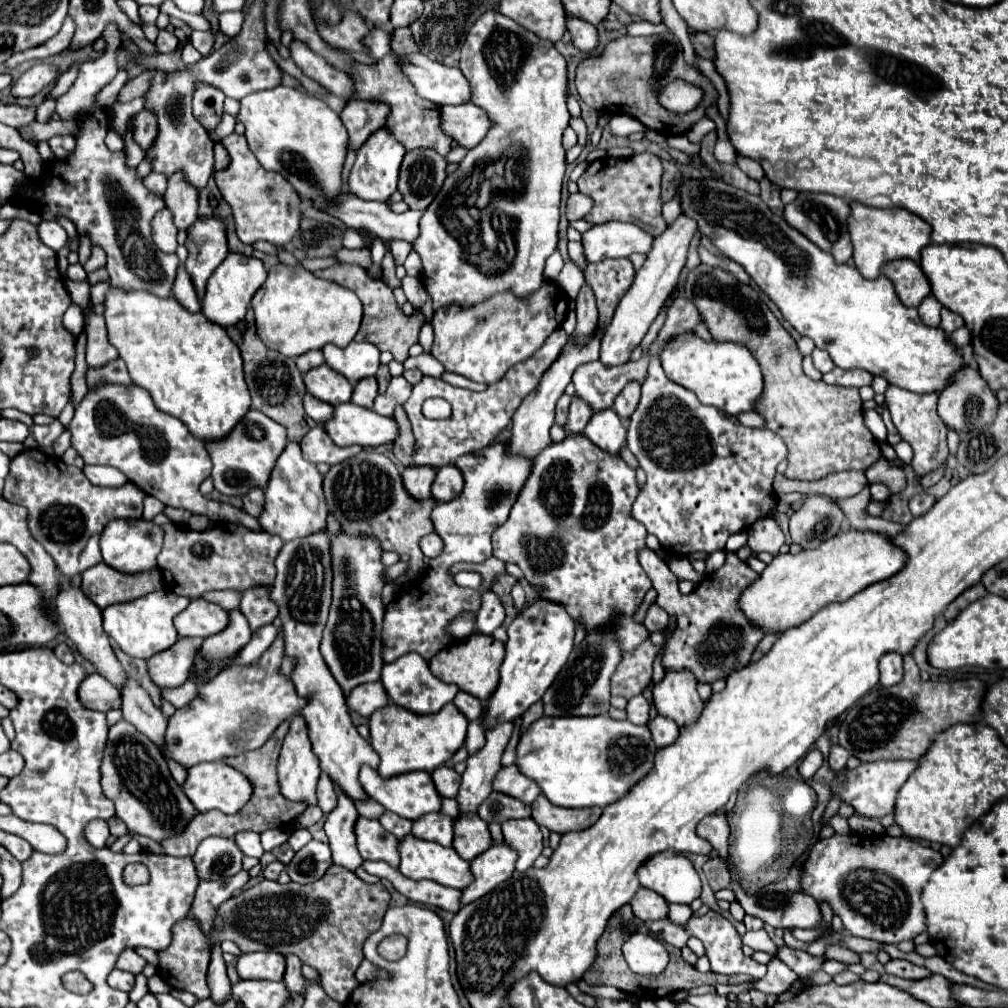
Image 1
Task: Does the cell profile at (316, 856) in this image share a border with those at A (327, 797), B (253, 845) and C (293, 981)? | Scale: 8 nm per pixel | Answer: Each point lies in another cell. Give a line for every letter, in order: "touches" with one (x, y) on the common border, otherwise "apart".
A: apart
B: apart
C: apart

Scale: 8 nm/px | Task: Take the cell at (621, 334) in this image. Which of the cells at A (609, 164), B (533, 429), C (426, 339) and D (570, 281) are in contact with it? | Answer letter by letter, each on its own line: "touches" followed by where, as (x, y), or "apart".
A: touches (662, 232)
B: touches (599, 346)
C: apart
D: apart

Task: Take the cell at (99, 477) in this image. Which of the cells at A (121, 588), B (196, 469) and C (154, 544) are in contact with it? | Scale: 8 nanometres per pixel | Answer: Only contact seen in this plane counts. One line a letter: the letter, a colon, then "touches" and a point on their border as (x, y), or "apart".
A: apart
B: touches (112, 467)
C: apart

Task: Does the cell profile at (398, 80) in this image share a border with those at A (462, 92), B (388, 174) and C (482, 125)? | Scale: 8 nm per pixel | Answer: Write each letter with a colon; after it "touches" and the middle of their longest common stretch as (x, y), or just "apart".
A: touches (413, 86)
B: touches (396, 138)
C: touches (442, 126)

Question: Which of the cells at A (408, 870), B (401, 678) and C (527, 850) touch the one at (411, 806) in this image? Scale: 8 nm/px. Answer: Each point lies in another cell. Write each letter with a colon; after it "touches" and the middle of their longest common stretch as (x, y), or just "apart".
A: apart
B: apart
C: apart

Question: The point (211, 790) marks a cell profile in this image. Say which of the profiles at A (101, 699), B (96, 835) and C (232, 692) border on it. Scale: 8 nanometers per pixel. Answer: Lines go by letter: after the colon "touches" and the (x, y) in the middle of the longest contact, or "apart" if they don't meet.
A: apart
B: apart
C: touches (204, 761)

